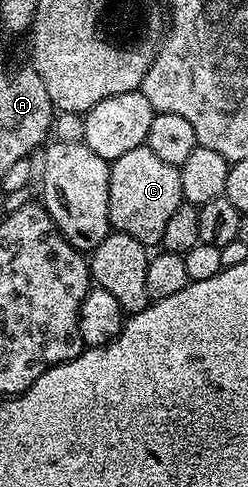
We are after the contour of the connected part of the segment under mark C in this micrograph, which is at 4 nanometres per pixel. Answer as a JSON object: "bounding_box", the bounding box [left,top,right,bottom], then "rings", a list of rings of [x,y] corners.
{"bounding_box":[109,144,184,246],"rings":[[[146,144],[138,145],[133,151],[125,151],[125,155],[110,162],[110,166],[109,219],[112,230],[133,235],[133,239],[142,245],[158,246],[173,211],[184,204],[179,166],[165,163],[165,159],[157,159],[157,155],[153,155]]]}

